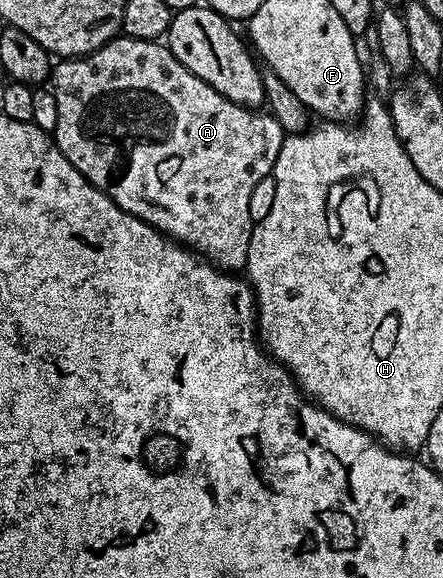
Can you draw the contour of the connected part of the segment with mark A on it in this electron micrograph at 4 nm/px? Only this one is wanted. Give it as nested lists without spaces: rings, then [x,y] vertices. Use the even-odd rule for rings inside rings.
[[[115,37],[90,55],[66,57],[59,63],[52,71],[58,114],[52,138],[60,153],[120,209],[189,247],[207,263],[227,273],[241,272],[256,222],[250,216],[254,190],[271,178],[284,138],[273,115],[228,101],[180,65],[162,41]]]

